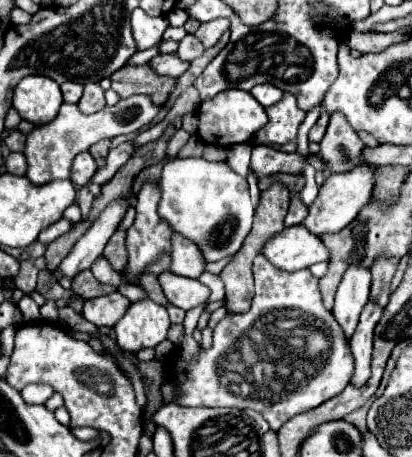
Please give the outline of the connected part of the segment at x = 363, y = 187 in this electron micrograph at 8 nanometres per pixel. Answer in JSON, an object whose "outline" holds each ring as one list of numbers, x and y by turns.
{"outline":[[360,164,360,166,352,168,350,172,330,174,328,180,322,184,318,198,308,208,310,212,308,212,308,216,306,216,306,220,302,224,312,228,314,234,326,234,326,232,344,230,358,216,358,212,372,200,372,192,374,192,374,184,376,184,374,174,376,174,374,168,368,166,368,164]]}

